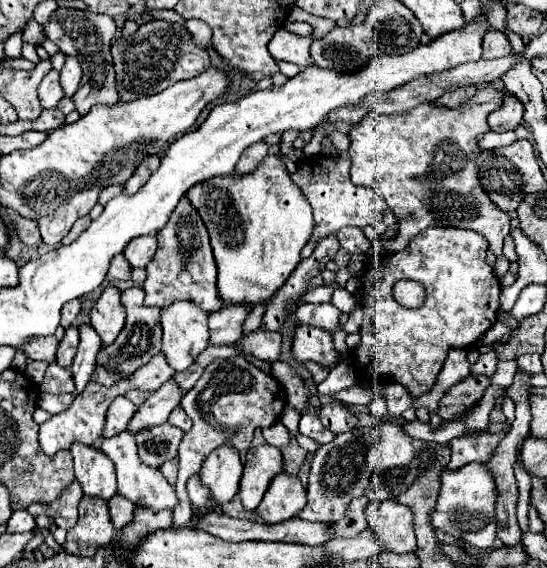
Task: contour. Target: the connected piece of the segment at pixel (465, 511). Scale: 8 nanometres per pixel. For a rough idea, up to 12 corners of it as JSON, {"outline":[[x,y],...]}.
{"outline":[[485,464],[445,470],[433,528],[493,548],[497,484]]}

